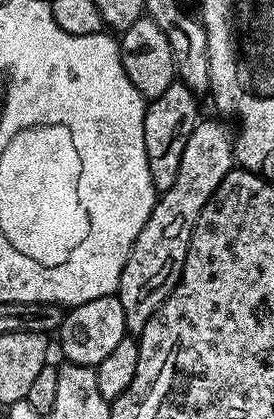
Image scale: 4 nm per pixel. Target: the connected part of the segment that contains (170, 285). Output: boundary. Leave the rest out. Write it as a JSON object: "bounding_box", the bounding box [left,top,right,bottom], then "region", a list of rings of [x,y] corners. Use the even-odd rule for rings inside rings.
{"bounding_box":[116,121,236,332],"region":[[[199,121],[198,127],[188,136],[188,144],[184,144],[184,156],[180,156],[180,172],[176,172],[176,180],[172,188],[161,191],[157,195],[156,201],[150,207],[150,215],[140,228],[140,236],[134,238],[132,248],[126,254],[124,268],[118,272],[118,286],[116,295],[124,308],[124,320],[126,321],[127,331],[141,332],[144,324],[164,304],[164,300],[176,288],[176,284],[182,275],[184,260],[188,256],[188,244],[192,240],[192,232],[196,228],[196,220],[200,220],[200,212],[204,204],[220,188],[220,180],[228,176],[228,172],[235,169],[236,159],[234,156],[235,135],[225,126],[227,123]]]}

